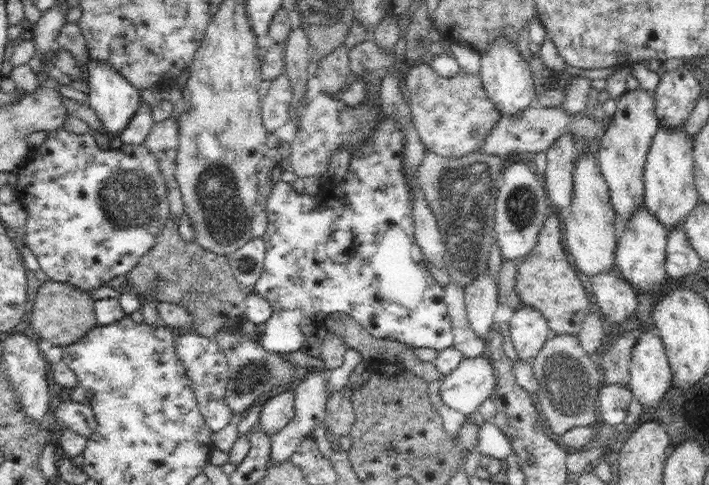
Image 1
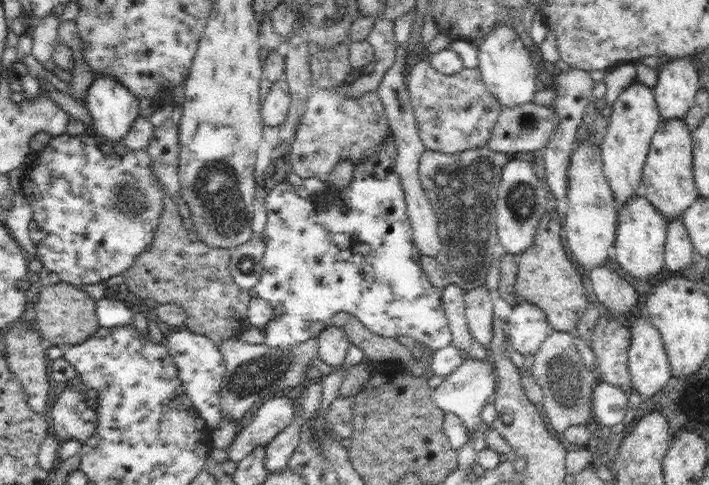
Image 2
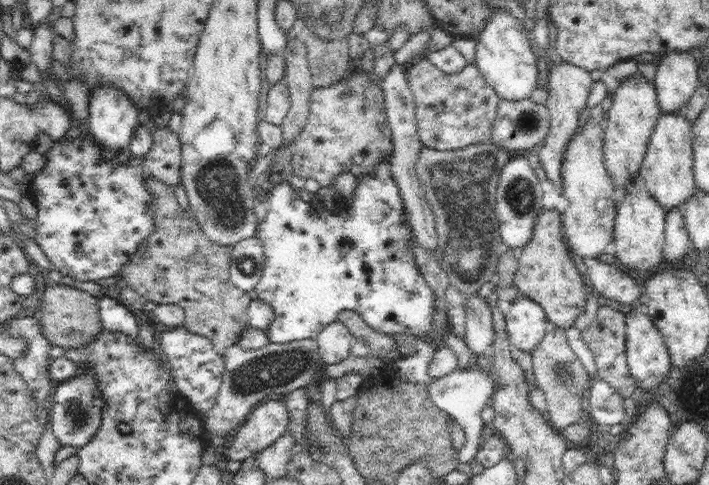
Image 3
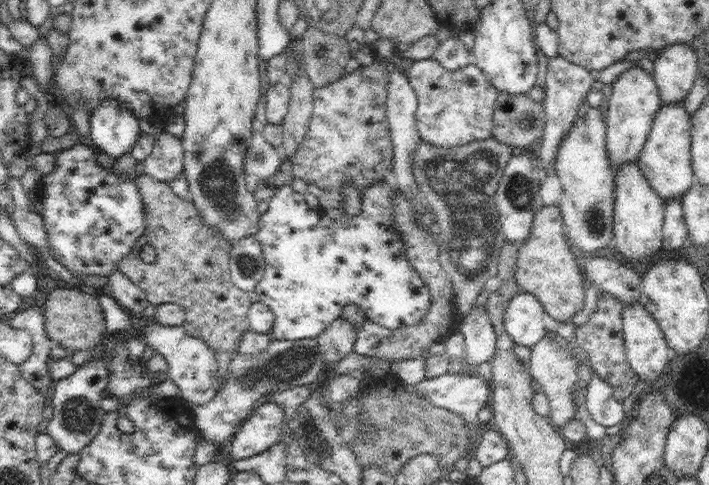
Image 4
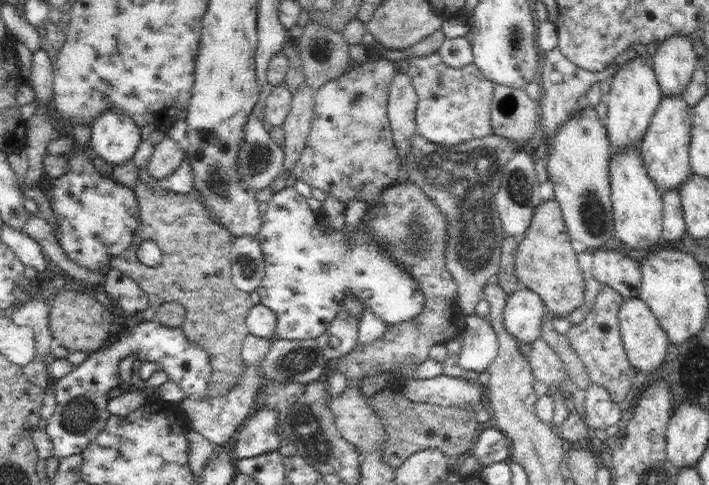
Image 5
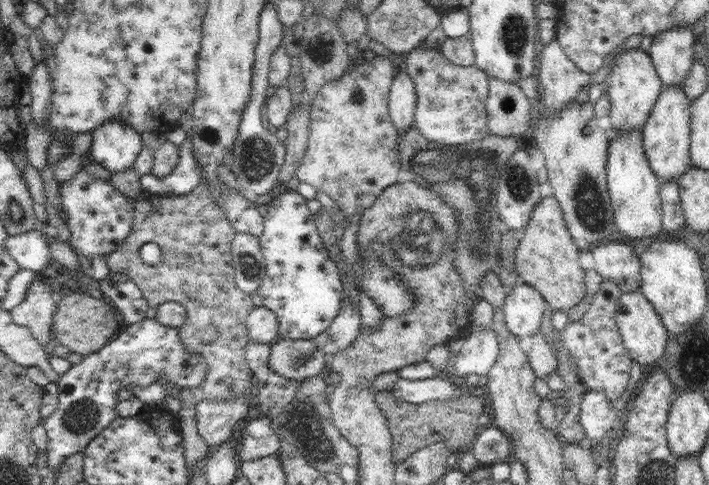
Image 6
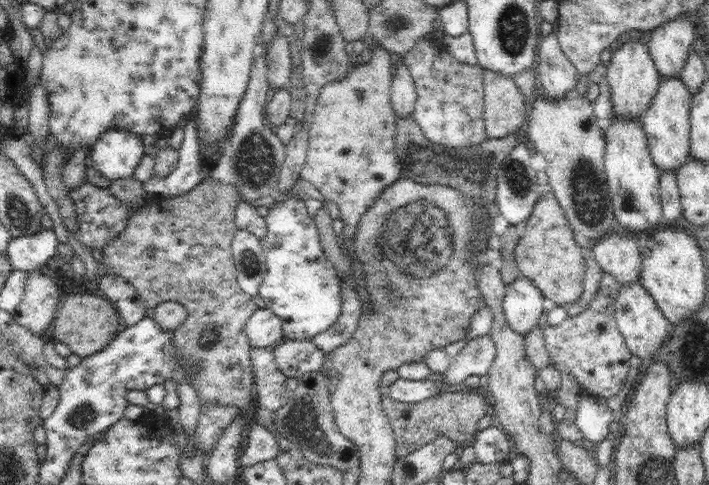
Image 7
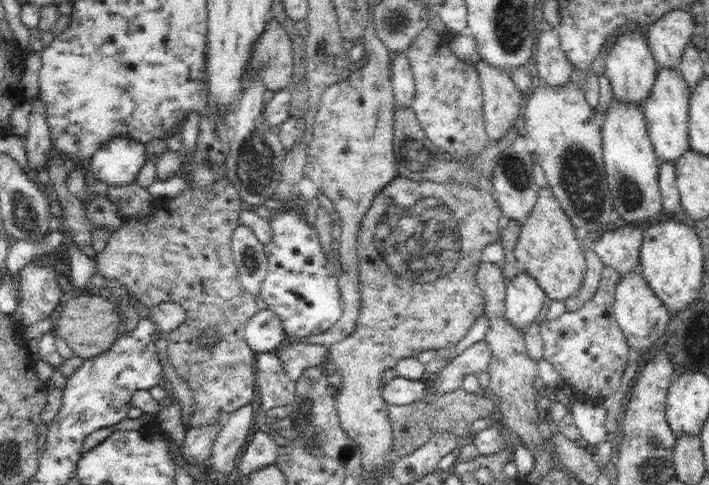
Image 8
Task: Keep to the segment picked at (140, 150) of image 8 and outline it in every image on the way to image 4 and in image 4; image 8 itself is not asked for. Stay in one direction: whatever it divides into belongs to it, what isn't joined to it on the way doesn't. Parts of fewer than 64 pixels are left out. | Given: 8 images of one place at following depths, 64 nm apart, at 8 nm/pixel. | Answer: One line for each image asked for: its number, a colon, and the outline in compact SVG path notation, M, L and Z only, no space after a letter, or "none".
4: M115 100L101 104L101 108L91 114L87 142L97 154L105 154L117 162L121 156L131 154L139 136L139 122L115 104Z
5: M105 112L97 124L91 124L89 148L113 170L133 162L139 144L139 128L121 112Z
6: M123 122L105 124L105 128L93 132L91 156L95 164L113 174L121 174L133 168L139 152L143 150L141 134Z
7: M109 130L107 136L97 140L97 148L93 148L91 164L103 178L127 180L133 178L135 168L143 158L143 140L123 130Z

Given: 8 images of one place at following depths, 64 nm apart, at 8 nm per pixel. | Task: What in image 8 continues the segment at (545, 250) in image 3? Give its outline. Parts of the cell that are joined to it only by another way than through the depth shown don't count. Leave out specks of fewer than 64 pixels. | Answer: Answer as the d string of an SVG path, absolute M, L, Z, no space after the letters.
M547 186L537 190L537 202L529 212L527 220L521 222L521 230L515 246L515 258L519 266L525 272L529 272L529 276L537 280L539 288L553 300L563 302L565 298L577 294L577 290L581 288L581 282L587 270L585 250L577 240L575 226L563 214L555 194Z

